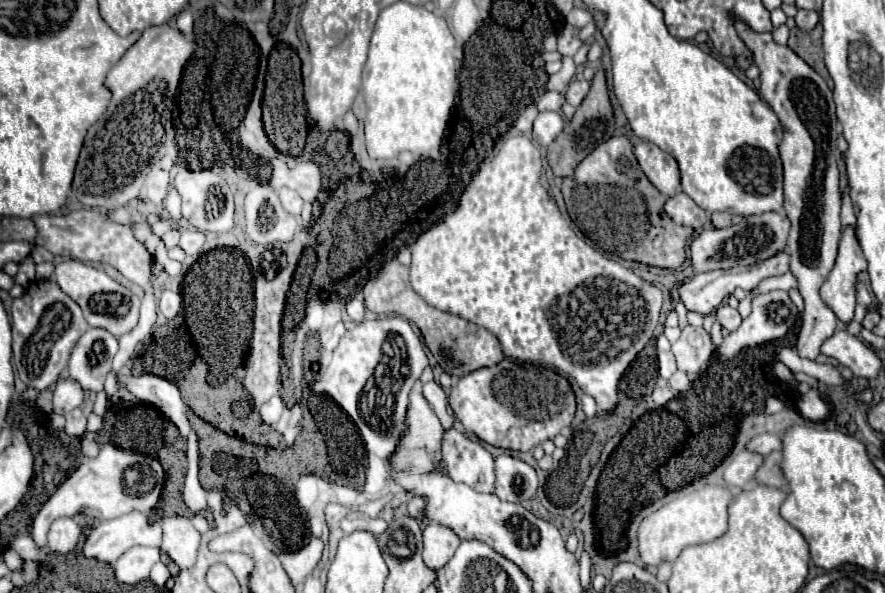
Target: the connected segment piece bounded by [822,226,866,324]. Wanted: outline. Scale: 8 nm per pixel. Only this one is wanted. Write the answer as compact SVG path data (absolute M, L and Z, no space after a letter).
M844 226L838 248L838 258L832 274L822 284L822 298L834 310L838 320L848 324L854 318L856 308L856 284L858 274L866 270L866 260L856 240L856 228Z

